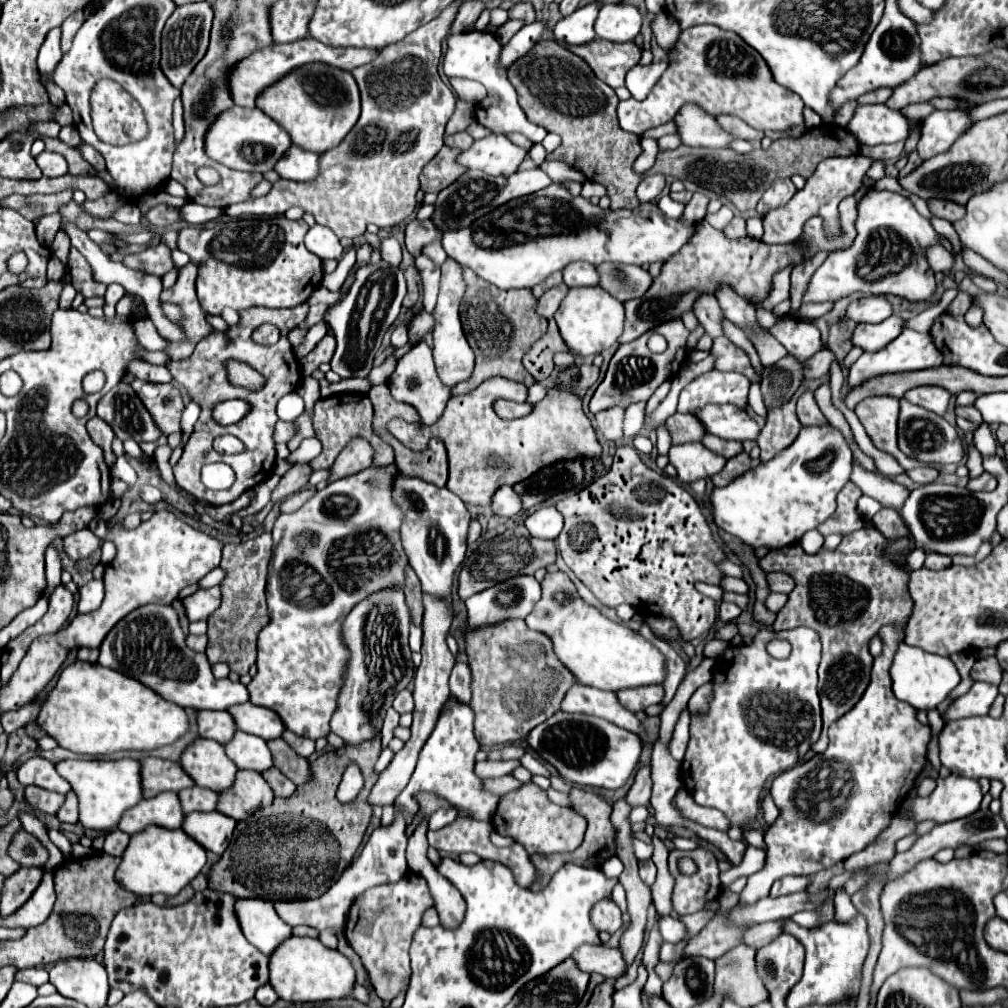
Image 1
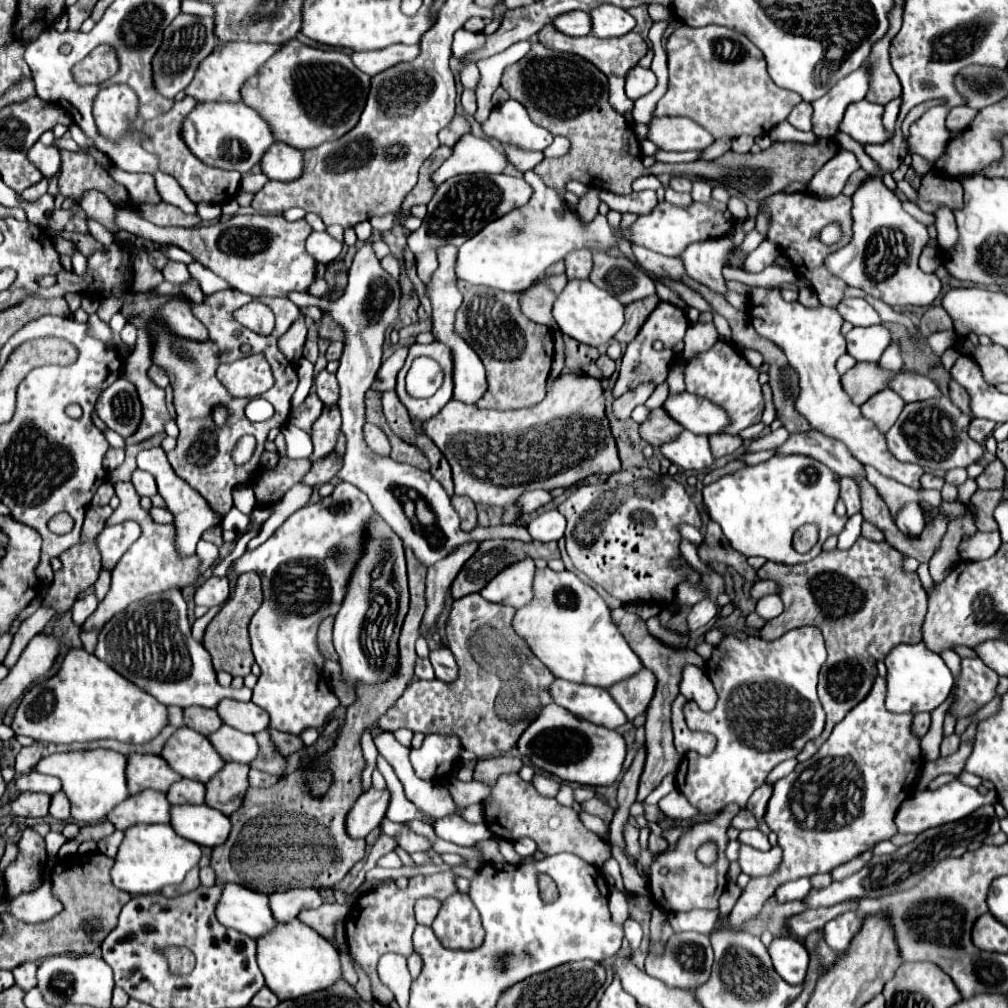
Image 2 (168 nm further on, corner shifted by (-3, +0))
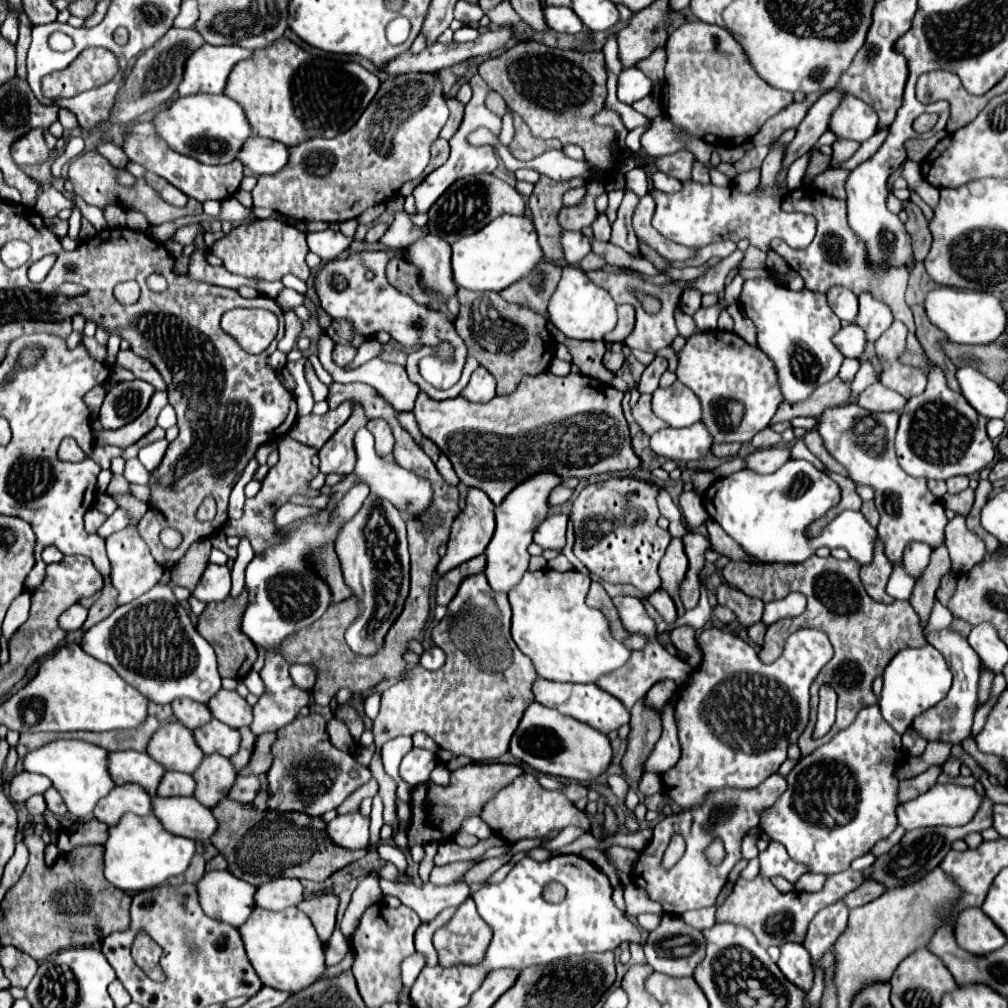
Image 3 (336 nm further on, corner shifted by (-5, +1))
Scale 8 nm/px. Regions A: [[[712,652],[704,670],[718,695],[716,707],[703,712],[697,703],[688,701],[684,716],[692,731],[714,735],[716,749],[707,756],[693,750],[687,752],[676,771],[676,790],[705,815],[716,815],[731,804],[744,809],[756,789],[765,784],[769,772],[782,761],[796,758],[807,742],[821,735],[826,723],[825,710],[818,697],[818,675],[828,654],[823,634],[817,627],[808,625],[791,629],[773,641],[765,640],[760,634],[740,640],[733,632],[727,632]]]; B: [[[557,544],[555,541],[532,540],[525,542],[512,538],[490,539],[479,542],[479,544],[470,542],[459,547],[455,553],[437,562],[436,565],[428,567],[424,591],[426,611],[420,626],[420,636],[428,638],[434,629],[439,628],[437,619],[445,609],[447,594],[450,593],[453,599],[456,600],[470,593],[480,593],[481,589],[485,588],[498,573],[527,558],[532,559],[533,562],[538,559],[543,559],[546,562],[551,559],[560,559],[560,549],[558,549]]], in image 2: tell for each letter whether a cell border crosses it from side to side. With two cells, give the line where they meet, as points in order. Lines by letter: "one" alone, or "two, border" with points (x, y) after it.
A: one
B: two, border (478, 544), (477, 548), (456, 574), (449, 587), (450, 592)

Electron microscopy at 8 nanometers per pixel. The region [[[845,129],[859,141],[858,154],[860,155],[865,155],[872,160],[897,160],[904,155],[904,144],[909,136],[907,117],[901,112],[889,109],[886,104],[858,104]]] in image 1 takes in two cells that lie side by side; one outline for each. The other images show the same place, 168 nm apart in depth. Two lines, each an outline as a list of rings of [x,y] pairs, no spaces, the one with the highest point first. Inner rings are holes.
[[[858,104],[845,129],[867,146],[898,143],[909,136],[907,117],[886,104]]]
[[[906,139],[893,144],[880,144],[878,146],[867,146],[859,144],[858,154],[865,155],[872,160],[895,159],[904,155],[904,144]]]

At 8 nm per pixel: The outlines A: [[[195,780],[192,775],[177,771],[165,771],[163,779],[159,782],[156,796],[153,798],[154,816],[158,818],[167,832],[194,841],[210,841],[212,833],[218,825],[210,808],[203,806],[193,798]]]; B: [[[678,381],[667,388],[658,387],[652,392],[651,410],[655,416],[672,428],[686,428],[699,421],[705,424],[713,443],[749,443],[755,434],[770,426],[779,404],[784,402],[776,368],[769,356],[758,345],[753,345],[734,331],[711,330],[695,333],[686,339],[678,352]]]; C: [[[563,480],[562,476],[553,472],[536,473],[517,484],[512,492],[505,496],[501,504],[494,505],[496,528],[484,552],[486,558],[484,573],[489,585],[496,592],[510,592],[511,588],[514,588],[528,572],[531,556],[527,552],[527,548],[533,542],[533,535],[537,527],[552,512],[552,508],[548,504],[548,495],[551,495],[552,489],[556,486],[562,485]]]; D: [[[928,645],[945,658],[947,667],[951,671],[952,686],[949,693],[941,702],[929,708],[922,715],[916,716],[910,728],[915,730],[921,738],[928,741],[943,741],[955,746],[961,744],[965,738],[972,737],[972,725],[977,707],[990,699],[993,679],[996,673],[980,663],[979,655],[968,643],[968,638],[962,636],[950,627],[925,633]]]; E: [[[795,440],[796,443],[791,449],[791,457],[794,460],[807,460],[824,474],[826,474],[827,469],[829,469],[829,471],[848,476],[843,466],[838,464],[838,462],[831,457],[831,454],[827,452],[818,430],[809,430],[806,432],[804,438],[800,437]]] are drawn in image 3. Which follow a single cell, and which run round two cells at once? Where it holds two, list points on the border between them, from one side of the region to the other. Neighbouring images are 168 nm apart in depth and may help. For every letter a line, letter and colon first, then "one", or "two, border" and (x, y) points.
A: two, border (156, 796), (169, 797), (179, 795), (191, 797)
B: two, border (678, 381), (686, 385), (698, 398), (701, 408), (700, 421)
C: one
D: two, border (981, 664), (979, 666), (977, 683), (978, 705)
E: two, border (804, 438), (804, 445), (826, 469)

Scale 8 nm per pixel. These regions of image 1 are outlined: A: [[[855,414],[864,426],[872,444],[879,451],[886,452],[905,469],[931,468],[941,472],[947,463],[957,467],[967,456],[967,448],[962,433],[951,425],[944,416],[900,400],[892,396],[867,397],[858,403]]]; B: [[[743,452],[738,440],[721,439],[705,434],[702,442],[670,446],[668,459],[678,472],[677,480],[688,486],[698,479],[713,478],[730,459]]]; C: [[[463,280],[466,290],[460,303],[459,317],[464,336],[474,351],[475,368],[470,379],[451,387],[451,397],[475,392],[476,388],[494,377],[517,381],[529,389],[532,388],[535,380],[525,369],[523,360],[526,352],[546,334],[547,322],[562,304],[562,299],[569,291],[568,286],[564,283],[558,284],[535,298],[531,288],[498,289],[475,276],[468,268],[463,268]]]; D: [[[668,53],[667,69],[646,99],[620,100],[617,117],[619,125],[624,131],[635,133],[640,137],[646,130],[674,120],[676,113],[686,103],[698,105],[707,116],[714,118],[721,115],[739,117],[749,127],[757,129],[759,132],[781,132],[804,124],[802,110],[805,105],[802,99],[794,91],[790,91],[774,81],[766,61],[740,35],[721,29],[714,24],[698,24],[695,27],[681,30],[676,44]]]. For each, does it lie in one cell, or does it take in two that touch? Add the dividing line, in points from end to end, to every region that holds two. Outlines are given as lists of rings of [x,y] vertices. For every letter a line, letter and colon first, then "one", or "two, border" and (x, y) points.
A: two, border (899, 400), (897, 446), (908, 457), (945, 465)
B: two, border (701, 444), (713, 452), (721, 454), (726, 459)
C: two, border (537, 298), (534, 311), (539, 316), (543, 316), (548, 320)
D: one

